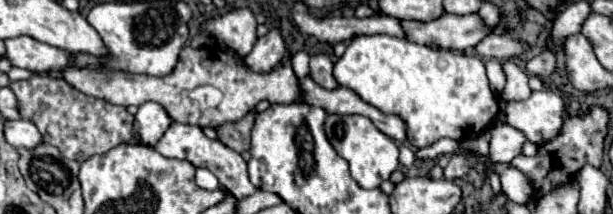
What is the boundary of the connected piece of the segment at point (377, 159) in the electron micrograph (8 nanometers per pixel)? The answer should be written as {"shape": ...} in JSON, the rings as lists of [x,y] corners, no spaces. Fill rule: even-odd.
{"shape":[[[328,115],[324,121],[324,131],[336,153],[348,161],[350,175],[362,189],[380,187],[380,183],[386,181],[400,165],[396,143],[362,115]]]}

